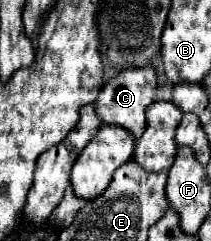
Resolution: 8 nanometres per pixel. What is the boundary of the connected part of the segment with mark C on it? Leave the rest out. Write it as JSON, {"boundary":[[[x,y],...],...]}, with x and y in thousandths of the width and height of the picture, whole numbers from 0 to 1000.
{"boundary":[[[621,278],[621,286],[573,295],[555,320],[536,320],[526,336],[507,336],[488,353],[469,411],[450,419],[450,452],[460,452],[469,485],[488,494],[488,510],[573,519],[659,577],[659,560],[678,560],[678,527],[687,527],[687,452],[697,452],[697,436],[725,427],[735,386],[744,386],[744,295],[725,278],[697,278],[697,286]]]}

